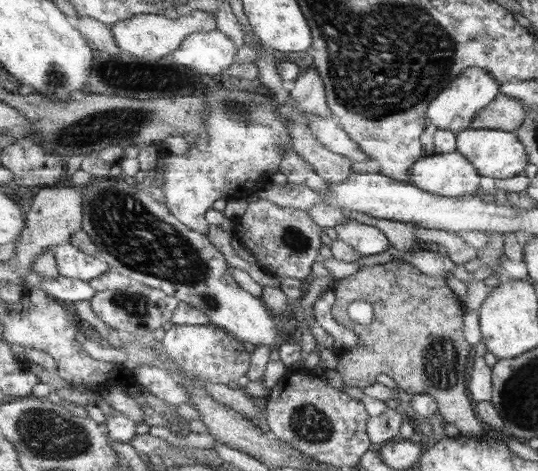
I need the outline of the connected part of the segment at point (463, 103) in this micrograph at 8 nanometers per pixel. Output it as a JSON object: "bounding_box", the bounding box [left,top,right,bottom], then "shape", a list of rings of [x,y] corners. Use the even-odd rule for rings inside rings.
{"bounding_box":[428,67,501,135],"shape":[[[477,67],[467,68],[429,104],[428,119],[438,130],[451,131],[458,135],[462,130],[470,129],[477,113],[487,108],[499,94],[501,83],[491,73]]]}

